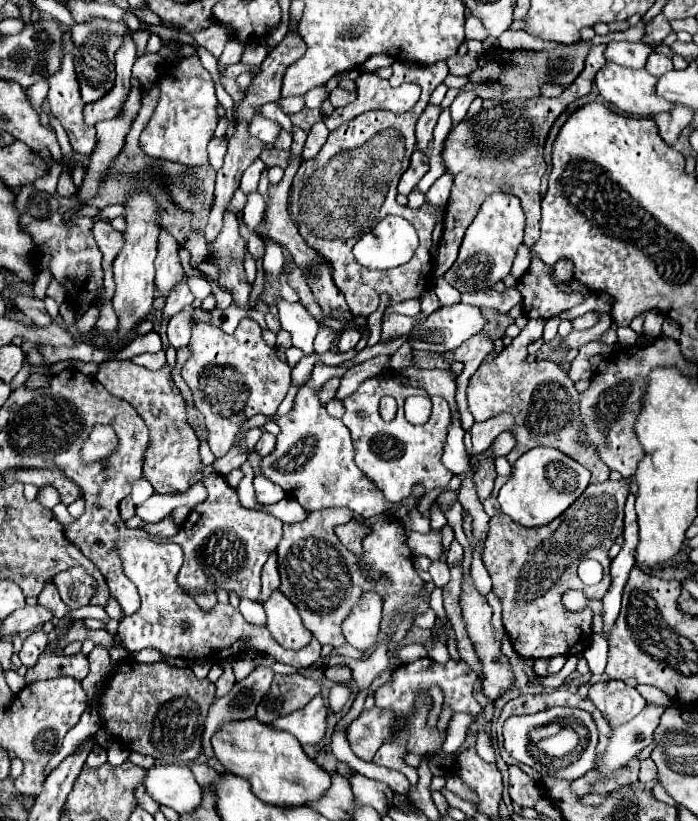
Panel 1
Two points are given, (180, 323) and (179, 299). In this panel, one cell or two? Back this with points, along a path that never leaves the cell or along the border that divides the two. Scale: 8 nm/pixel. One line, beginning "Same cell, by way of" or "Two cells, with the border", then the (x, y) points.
Two cells, with the border (170, 345), (167, 334), (169, 320), (175, 314), (181, 312), (181, 310), (188, 307), (191, 308)

